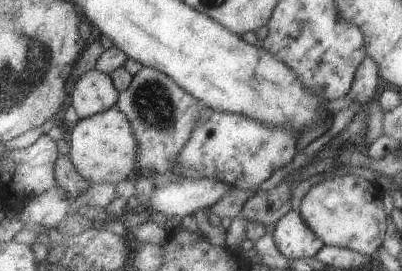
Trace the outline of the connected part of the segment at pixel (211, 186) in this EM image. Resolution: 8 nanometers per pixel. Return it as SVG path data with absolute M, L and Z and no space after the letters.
M213 178L173 181L156 187L148 203L148 210L167 217L183 218L201 209L213 208L233 186Z

